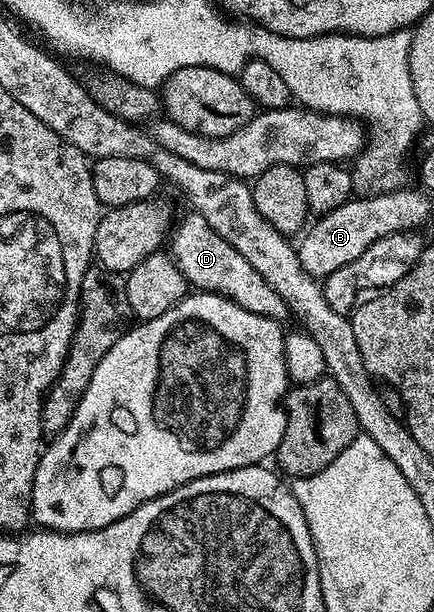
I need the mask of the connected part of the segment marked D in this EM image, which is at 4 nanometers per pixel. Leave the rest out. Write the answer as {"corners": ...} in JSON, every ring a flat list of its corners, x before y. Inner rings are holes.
{"corners":[[192,213,186,215,186,219,178,227,176,224,171,235,171,243,173,239,171,258,183,273,186,284,201,293,222,295,224,299,230,299,244,311,250,311,264,319,288,320,289,307,283,301,283,297,275,293,272,285,241,256,239,251,227,241,223,241,223,237,219,237,197,215]]}

